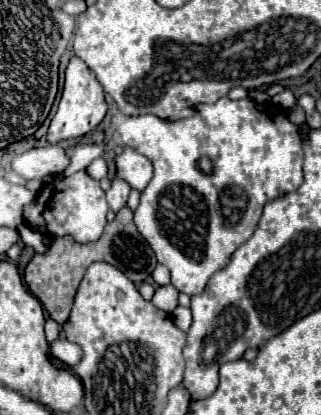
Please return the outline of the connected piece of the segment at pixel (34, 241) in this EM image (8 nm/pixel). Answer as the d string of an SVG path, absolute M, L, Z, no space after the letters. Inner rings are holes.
M21 224L21 228L17 228L17 232L19 232L19 240L21 240L23 244L31 246L35 252L45 252L45 250L47 250L41 234L35 232L35 230L31 230L27 224Z

